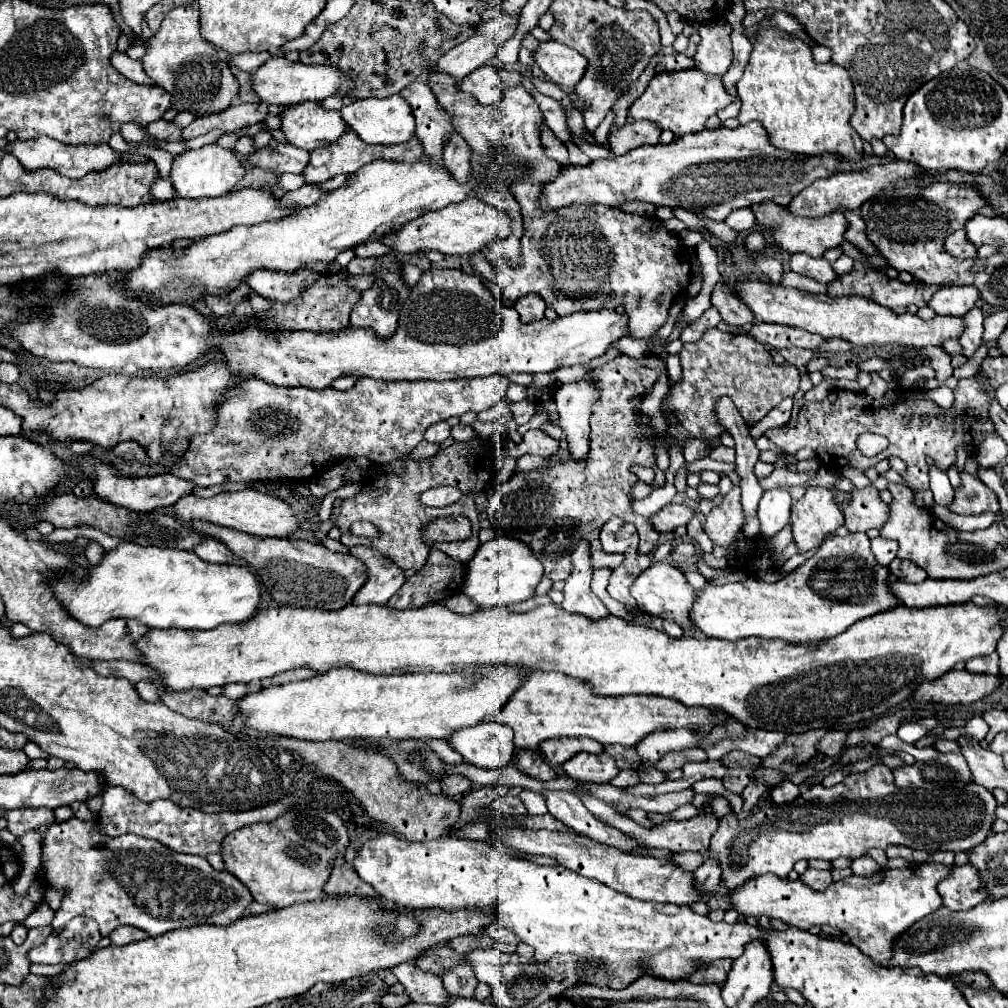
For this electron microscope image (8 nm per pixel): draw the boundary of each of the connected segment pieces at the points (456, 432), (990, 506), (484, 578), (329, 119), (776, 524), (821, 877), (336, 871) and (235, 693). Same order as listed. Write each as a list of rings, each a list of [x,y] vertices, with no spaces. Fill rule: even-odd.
[[[458,424],[458,426],[452,428],[452,438],[458,440],[458,442],[470,440],[470,438],[474,438],[474,430],[472,430],[472,426],[462,426],[462,424]]]
[[[962,474],[962,488],[956,490],[954,506],[950,506],[956,514],[982,514],[982,512],[1000,512],[998,496],[982,484],[978,478],[970,474]]]
[[[496,536],[494,540],[480,544],[472,560],[466,564],[466,576],[462,594],[472,598],[480,608],[490,606],[510,606],[514,602],[522,602],[534,596],[534,590],[544,574],[544,566],[536,560],[534,552],[526,548],[520,540]]]
[[[302,102],[280,112],[280,130],[286,136],[286,142],[314,150],[326,144],[332,144],[342,136],[346,124],[338,110],[324,110],[318,102]]]
[[[774,488],[762,496],[762,504],[758,506],[760,520],[760,538],[770,544],[772,538],[790,522],[792,498],[786,490]]]
[[[808,868],[808,870],[800,876],[800,880],[802,880],[806,886],[810,886],[812,890],[824,890],[824,888],[828,888],[828,886],[832,884],[832,874],[830,874],[828,870]]]
[[[350,846],[346,850],[346,858],[342,866],[332,868],[332,874],[326,882],[326,892],[332,896],[348,896],[348,894],[358,894],[358,896],[366,896],[366,898],[378,898],[378,892],[374,888],[370,888],[370,884],[362,882],[360,876],[354,870],[354,858],[356,858],[356,848]]]
[[[226,684],[222,688],[222,696],[232,698],[232,700],[238,700],[238,698],[242,698],[246,694],[248,694],[248,686],[246,684]]]

